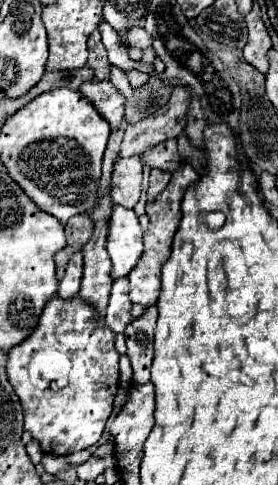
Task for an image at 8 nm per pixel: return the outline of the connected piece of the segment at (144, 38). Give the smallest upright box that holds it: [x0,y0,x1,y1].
[127,27,153,49]

